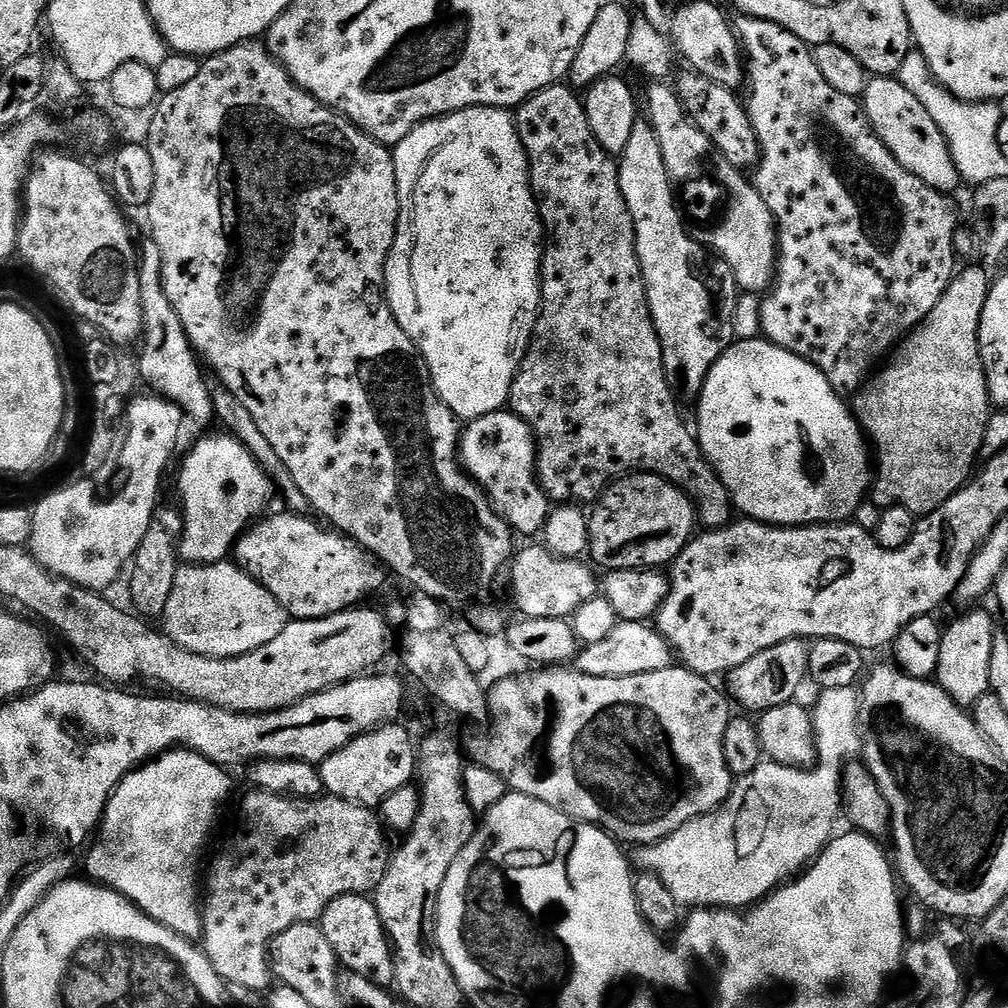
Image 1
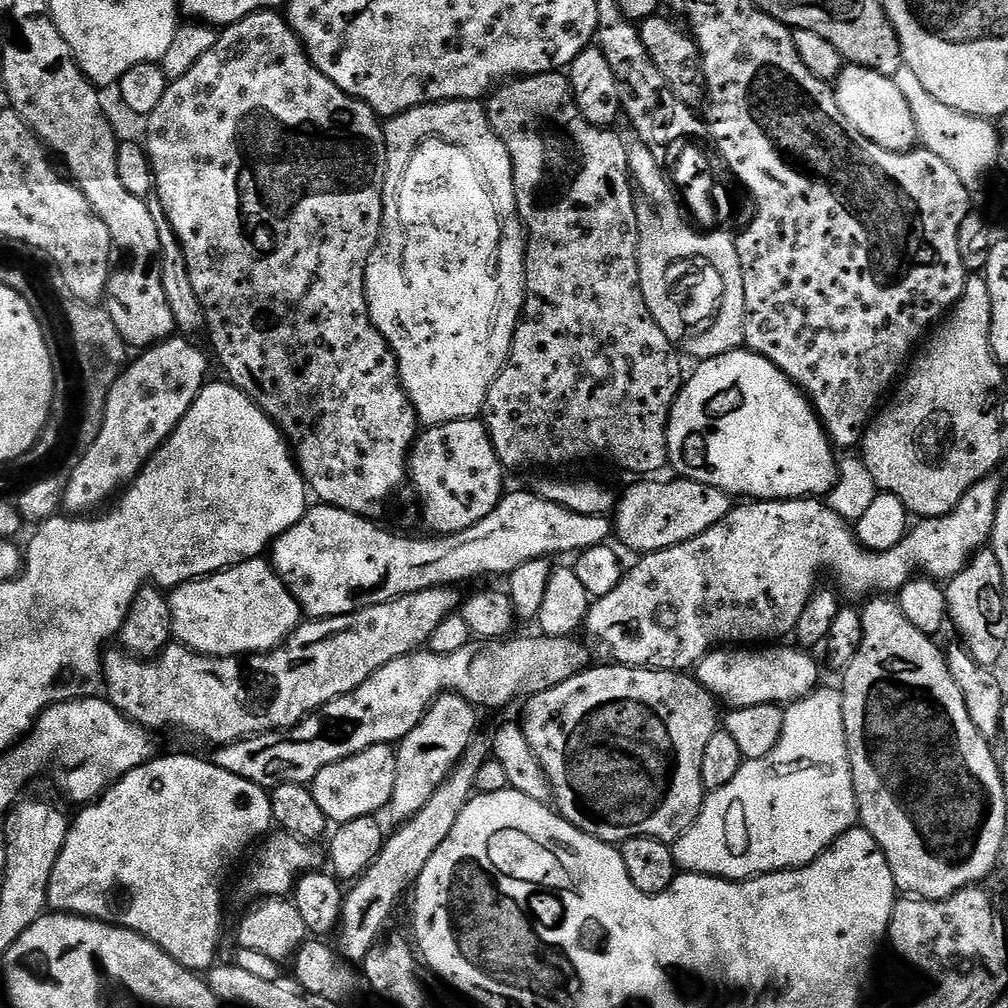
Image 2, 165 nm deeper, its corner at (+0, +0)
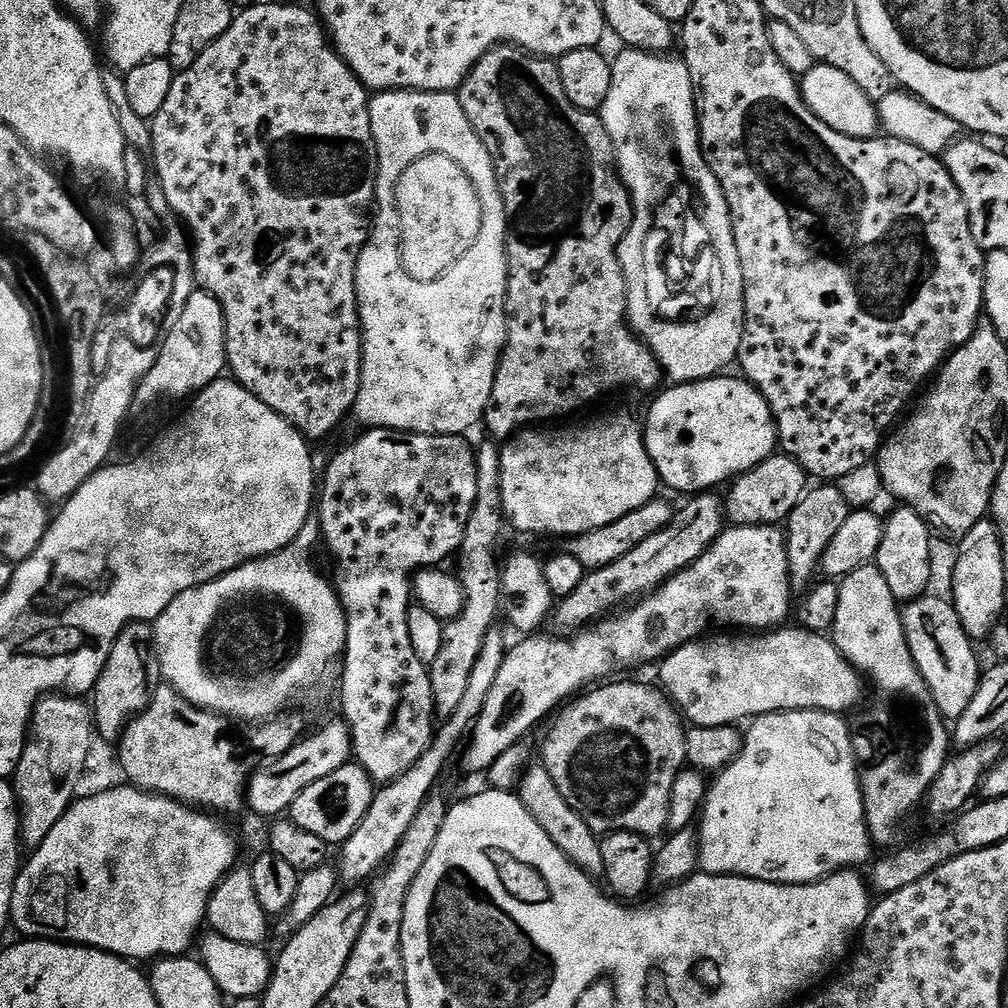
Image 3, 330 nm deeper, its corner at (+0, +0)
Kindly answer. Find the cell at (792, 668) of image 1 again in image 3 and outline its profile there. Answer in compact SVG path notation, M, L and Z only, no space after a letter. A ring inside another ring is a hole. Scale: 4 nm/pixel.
M824 482L815 488L809 487L804 497L794 506L786 521L786 543L788 545L788 580L791 582L793 595L804 596L813 587L812 575L821 567L830 542L842 530L850 507L842 490L835 483Z

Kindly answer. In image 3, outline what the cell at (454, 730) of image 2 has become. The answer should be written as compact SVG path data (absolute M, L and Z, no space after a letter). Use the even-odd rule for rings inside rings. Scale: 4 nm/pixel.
M488 442L475 449L476 473L478 474L478 498L474 502L474 510L470 514L470 522L466 522L466 534L460 543L458 561L460 572L458 579L464 591L462 614L447 621L442 634L442 650L438 650L438 658L430 665L428 673L434 694L435 715L447 718L458 710L462 698L466 694L466 686L470 683L470 674L474 670L474 662L478 662L478 654L482 651L482 642L486 642L486 634L497 623L496 612L502 608L500 590L501 561L496 561L496 547L500 544L500 535L506 529L504 503L500 493L500 449L496 442Z

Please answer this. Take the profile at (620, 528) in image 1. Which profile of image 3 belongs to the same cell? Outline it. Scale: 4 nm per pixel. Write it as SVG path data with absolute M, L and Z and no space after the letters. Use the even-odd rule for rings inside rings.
M773 454L749 472L731 481L727 489L729 490L728 500L726 496L727 519L736 526L741 524L779 525L787 521L794 506L798 506L809 484L810 477L802 470L798 461L783 454Z

